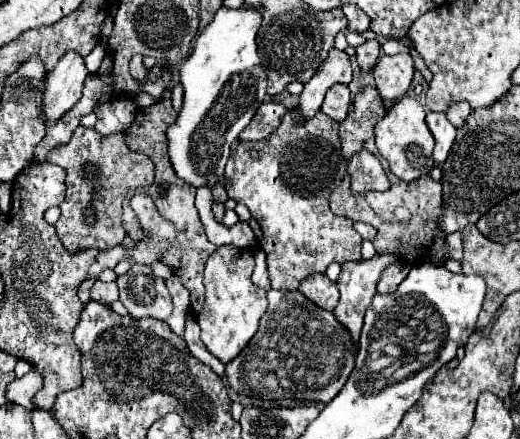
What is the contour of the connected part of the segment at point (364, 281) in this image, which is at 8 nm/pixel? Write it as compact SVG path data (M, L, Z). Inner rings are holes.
M384 254L384 256L374 256L370 260L342 264L342 272L336 280L336 286L340 290L340 300L332 312L334 316L338 316L338 322L342 322L348 328L354 342L358 342L360 338L364 312L376 294L376 282L382 270L394 262L398 262L398 256Z

